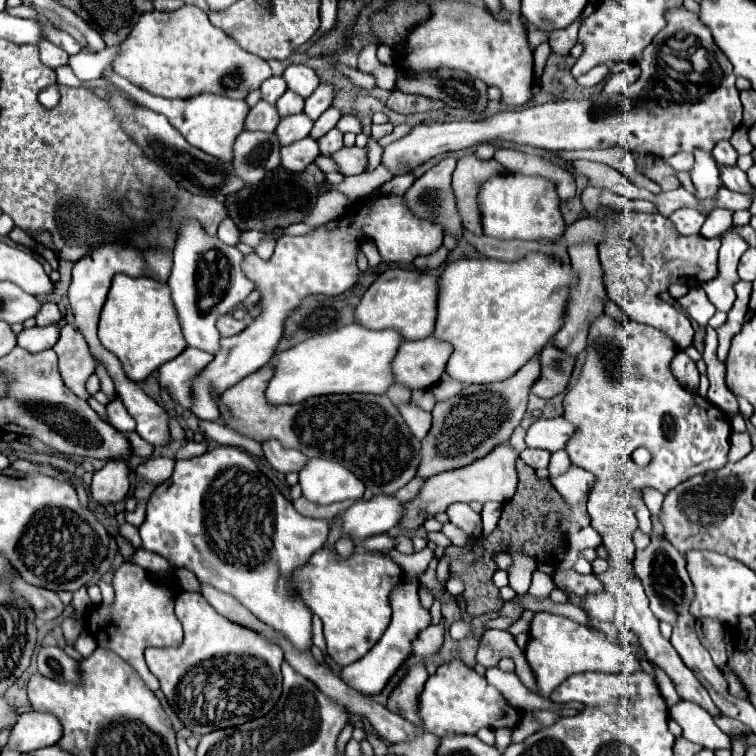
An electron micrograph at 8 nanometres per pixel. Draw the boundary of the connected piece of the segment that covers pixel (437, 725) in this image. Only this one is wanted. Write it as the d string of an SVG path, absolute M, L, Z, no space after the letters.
M462 661L444 663L436 669L434 675L428 677L418 697L418 715L426 731L436 737L448 737L448 733L476 735L482 727L514 729L520 721L520 713L502 697L502 693L492 687L484 675L478 675Z

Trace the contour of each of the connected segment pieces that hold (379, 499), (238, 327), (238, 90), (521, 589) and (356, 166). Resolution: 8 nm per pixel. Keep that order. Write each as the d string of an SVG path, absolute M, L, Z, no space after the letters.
M376 495L370 501L356 501L342 513L342 537L364 539L378 533L388 533L400 523L404 515L404 501L394 495Z
M224 313L224 317L218 317L216 327L222 337L232 337L232 335L238 335L240 331L246 329L246 321L238 321L230 313Z
M194 5L168 13L144 13L132 33L120 43L112 67L130 83L168 99L188 99L200 93L244 99L250 91L260 89L272 73L262 57L248 53L234 39L226 37L208 21L208 13Z
M512 553L512 559L514 559L514 565L508 569L510 587L518 595L524 595L528 591L528 587L530 587L530 579L532 579L532 573L536 569L536 561L532 557L522 555L522 553Z
M342 147L340 153L332 153L332 161L338 165L342 175L358 175L366 167L366 149Z

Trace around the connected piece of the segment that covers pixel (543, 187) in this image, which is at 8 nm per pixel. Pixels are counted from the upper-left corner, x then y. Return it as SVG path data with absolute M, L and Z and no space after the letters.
M506 173L500 177L490 177L480 187L478 209L484 235L494 239L558 241L566 227L560 213L560 197L556 193L556 185L540 175Z

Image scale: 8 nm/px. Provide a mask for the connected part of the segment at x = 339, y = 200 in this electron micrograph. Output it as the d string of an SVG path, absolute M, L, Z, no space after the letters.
M322 193L318 197L316 207L312 209L310 217L304 219L304 223L310 227L318 227L318 225L324 225L328 221L340 219L342 215L346 215L346 209L350 207L350 203L352 201L346 199L342 193Z

